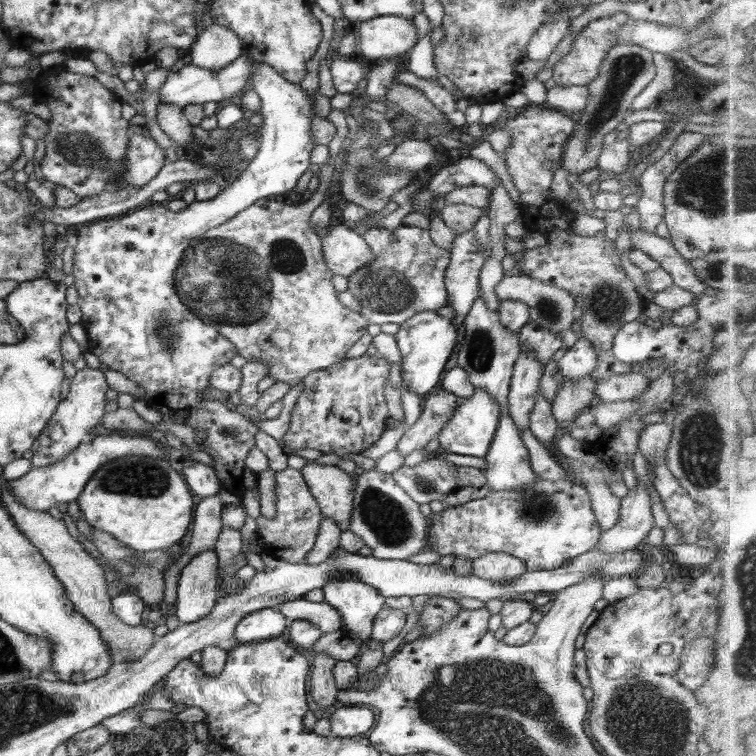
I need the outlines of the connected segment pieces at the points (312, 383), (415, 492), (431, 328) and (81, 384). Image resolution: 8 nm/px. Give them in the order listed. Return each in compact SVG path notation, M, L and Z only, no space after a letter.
M363 355L361 358L342 360L325 370L316 370L304 377L302 394L292 410L290 428L284 434L282 450L292 454L299 448L313 448L322 454L337 454L341 459L350 458L349 454L362 454L370 448L384 431L387 430L387 402L384 396L384 386L390 374L391 363L384 358Z
M435 454L414 466L402 465L400 469L389 475L418 504L428 504L434 502L434 500L440 500L445 506L457 507L464 504L464 502L484 498L484 495L488 495L492 491L492 488L486 484L486 478L484 478L482 470L468 466L456 466Z
M436 311L418 312L406 320L395 335L402 356L402 384L418 396L431 393L438 386L446 363L452 356L458 340L458 329L451 320L442 318Z
M84 368L72 376L70 381L70 391L66 399L58 403L54 415L42 430L36 442L32 445L28 458L32 467L44 467L58 461L66 454L78 447L80 443L91 438L90 431L98 424L102 423L104 416L104 406L106 404L106 391L109 386L104 377L102 368Z

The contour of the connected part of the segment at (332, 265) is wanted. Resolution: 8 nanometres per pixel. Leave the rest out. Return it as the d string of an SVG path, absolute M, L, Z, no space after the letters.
M350 224L336 225L326 229L328 233L321 236L322 254L326 266L333 274L350 277L356 270L366 267L374 261L374 254L364 240Z

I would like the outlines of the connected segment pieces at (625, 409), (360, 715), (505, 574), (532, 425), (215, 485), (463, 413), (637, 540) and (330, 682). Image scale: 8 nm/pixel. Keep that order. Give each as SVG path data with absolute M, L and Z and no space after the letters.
M596 400L588 405L588 411L596 418L595 425L602 430L610 430L620 422L625 422L640 409L638 400L606 403Z
M346 706L329 714L332 735L350 738L369 732L376 724L376 714L370 707Z
M486 553L472 561L472 575L484 580L502 582L517 580L528 573L523 560L506 553Z
M541 392L536 395L536 403L530 411L529 427L530 432L542 444L551 444L560 434L556 419L553 417L552 408L548 399L544 398Z
M190 458L184 459L182 464L182 474L194 496L198 496L200 500L214 496L221 489L215 468Z
M476 388L470 398L459 398L454 415L437 436L440 451L464 454L464 456L485 457L498 427L499 412L500 406L490 398L490 394L484 388Z
M639 484L621 498L618 523L600 533L595 550L606 554L622 554L643 547L648 532L654 528L651 497L647 485Z
M322 651L310 653L310 696L323 710L338 704L337 694L339 689L334 682L333 668L337 660Z

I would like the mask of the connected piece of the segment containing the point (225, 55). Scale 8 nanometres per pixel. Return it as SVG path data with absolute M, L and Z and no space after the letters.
M216 23L202 27L200 35L187 50L188 62L210 72L226 68L243 53L243 44L238 36L230 28Z

